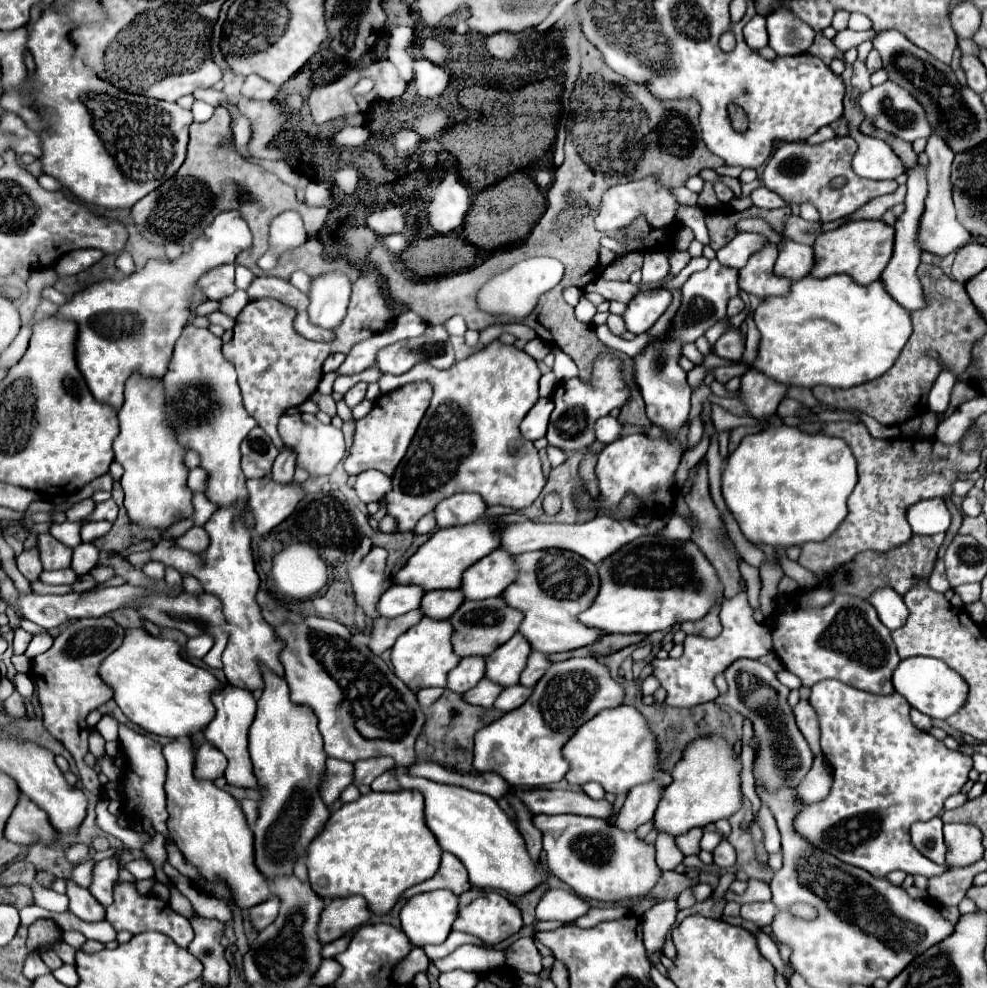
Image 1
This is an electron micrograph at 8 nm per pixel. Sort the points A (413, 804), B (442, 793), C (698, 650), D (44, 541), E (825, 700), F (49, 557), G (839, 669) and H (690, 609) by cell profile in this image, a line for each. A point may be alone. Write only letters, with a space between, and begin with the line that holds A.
A
B
C
D F
E
G
H

